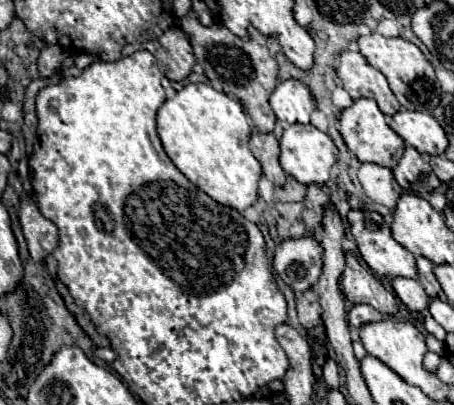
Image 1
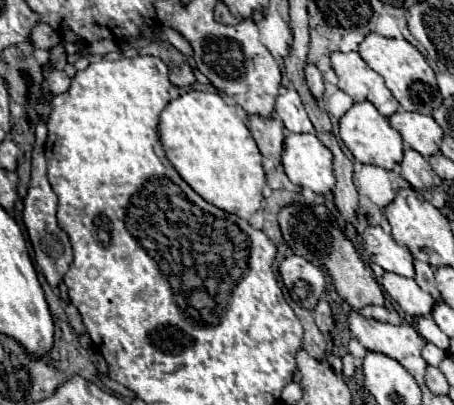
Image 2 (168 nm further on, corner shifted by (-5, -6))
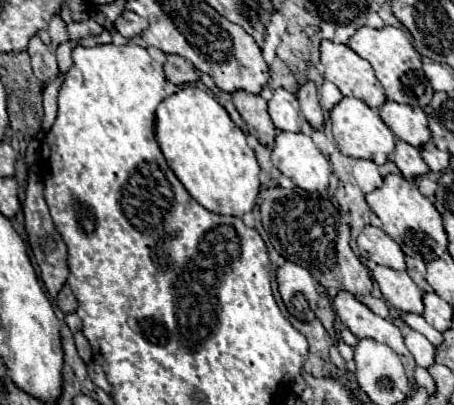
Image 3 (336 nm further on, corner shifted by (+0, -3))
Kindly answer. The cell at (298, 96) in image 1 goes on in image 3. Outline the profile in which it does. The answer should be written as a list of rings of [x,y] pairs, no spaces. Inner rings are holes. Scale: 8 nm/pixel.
[[[275,89],[269,101],[269,115],[277,129],[299,133],[303,129],[303,121],[299,117],[297,97],[285,89]]]

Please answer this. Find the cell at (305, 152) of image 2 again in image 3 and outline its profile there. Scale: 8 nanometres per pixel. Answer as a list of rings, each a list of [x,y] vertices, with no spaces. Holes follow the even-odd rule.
[[[279,133],[271,151],[273,165],[305,191],[325,191],[329,187],[331,165],[315,147],[309,135]]]

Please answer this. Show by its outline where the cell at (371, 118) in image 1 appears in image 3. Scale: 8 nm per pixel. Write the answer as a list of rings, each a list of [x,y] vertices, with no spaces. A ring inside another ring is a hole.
[[[343,97],[331,109],[331,123],[333,123],[333,137],[339,145],[339,151],[343,155],[349,155],[355,159],[371,159],[377,165],[383,165],[397,141],[393,131],[381,121],[377,109],[367,107],[363,101],[355,99],[355,97]]]

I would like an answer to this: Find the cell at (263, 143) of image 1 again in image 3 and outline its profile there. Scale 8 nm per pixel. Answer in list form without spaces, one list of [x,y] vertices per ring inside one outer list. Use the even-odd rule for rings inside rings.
[[[243,89],[231,93],[231,101],[237,107],[241,119],[247,123],[247,129],[253,137],[257,137],[263,145],[273,147],[275,141],[275,125],[267,113],[267,101],[261,95],[247,93]]]

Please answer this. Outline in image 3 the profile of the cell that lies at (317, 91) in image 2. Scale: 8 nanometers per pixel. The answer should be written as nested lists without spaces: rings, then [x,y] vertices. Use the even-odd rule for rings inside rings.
[[[311,81],[305,83],[297,91],[297,101],[299,101],[301,119],[307,121],[315,131],[319,131],[323,127],[323,111],[321,111],[321,105],[319,105],[315,83],[311,83]]]

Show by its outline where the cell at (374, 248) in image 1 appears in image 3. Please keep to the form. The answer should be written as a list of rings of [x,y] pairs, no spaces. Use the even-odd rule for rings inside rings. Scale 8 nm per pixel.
[[[367,225],[357,237],[357,249],[365,261],[375,261],[377,265],[405,271],[405,257],[401,247],[379,227]]]

